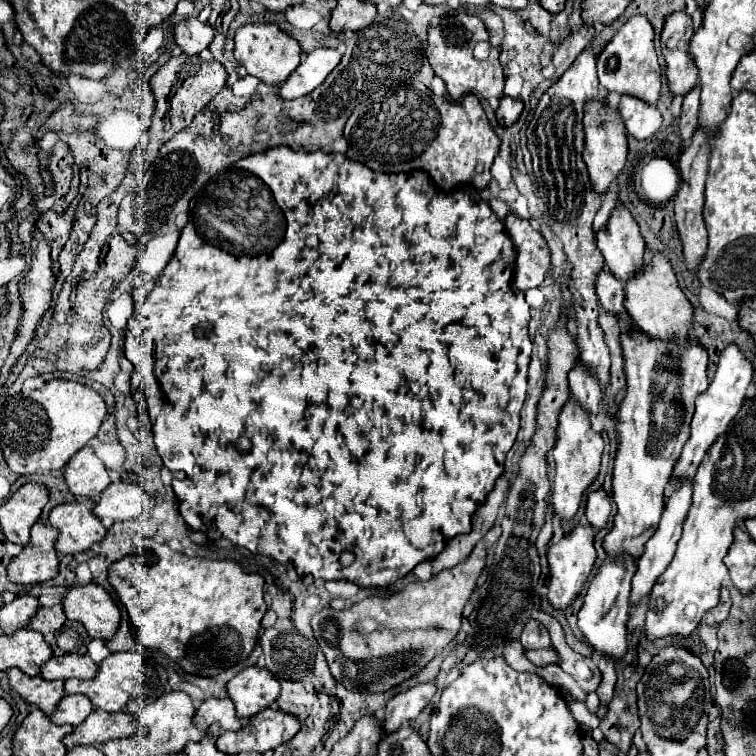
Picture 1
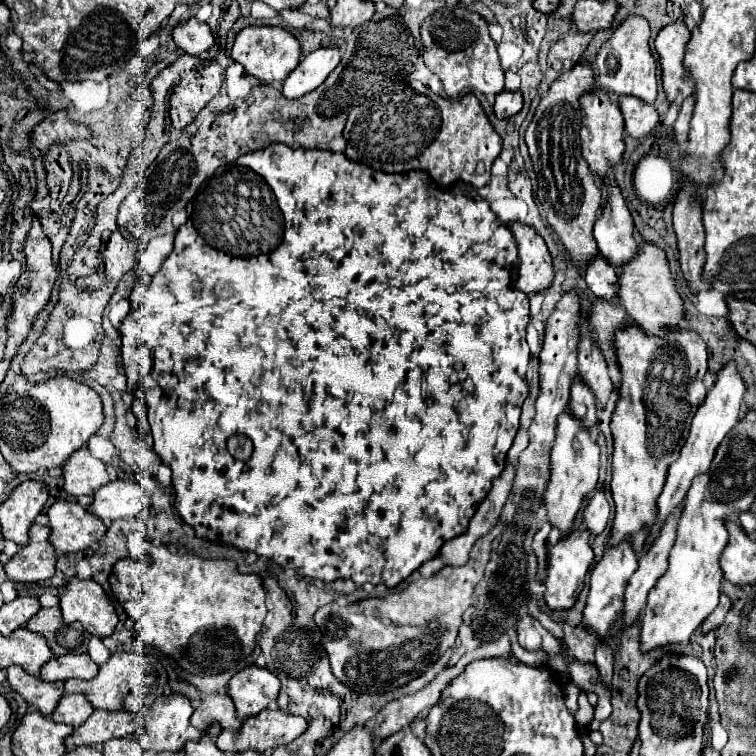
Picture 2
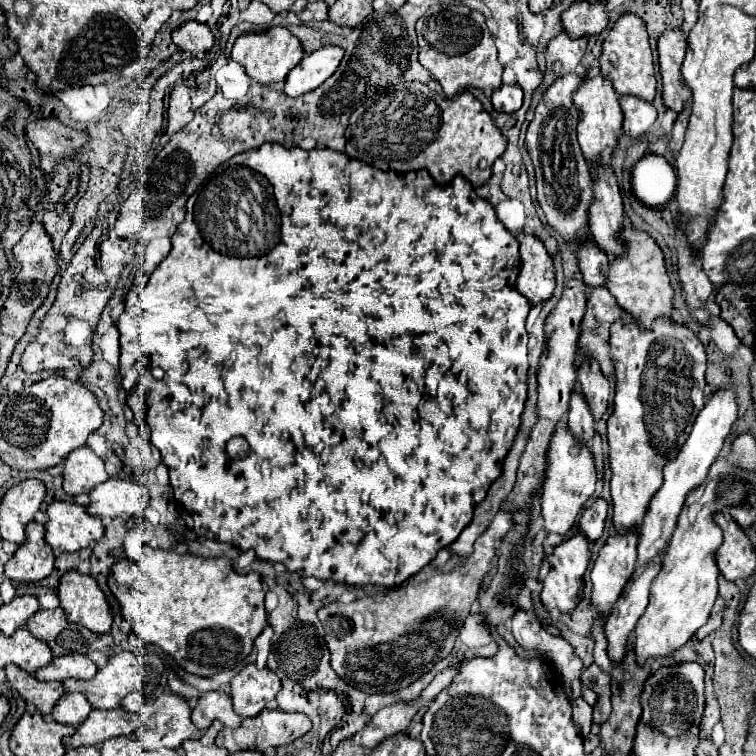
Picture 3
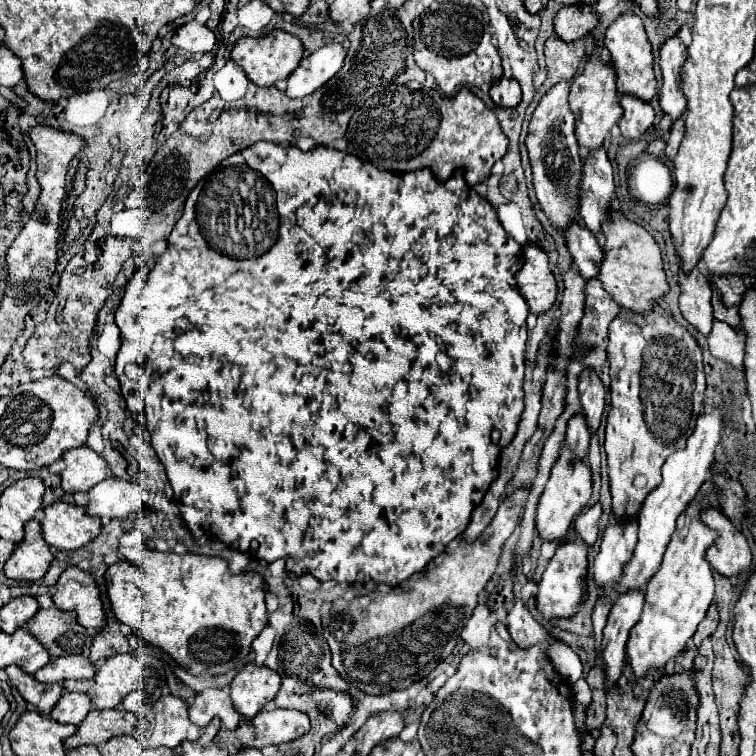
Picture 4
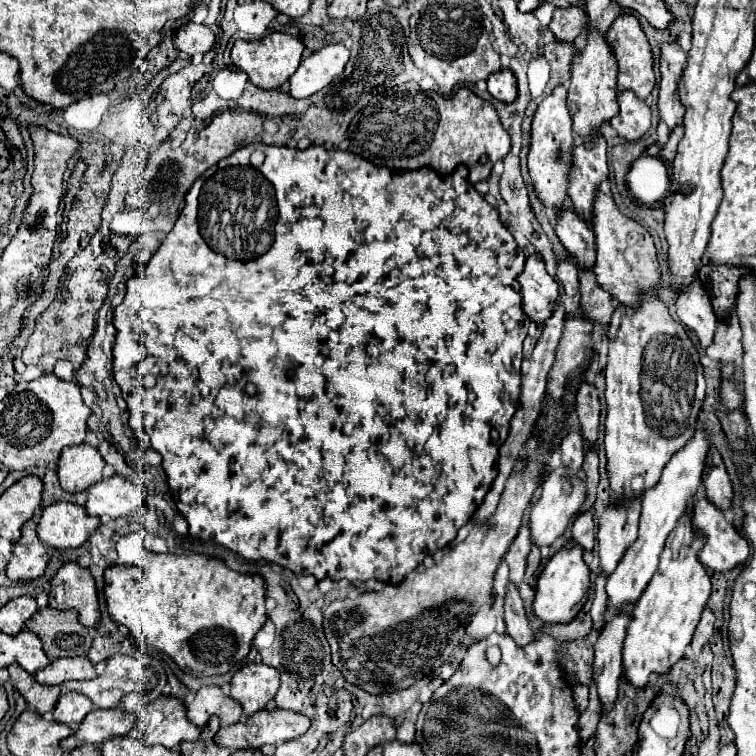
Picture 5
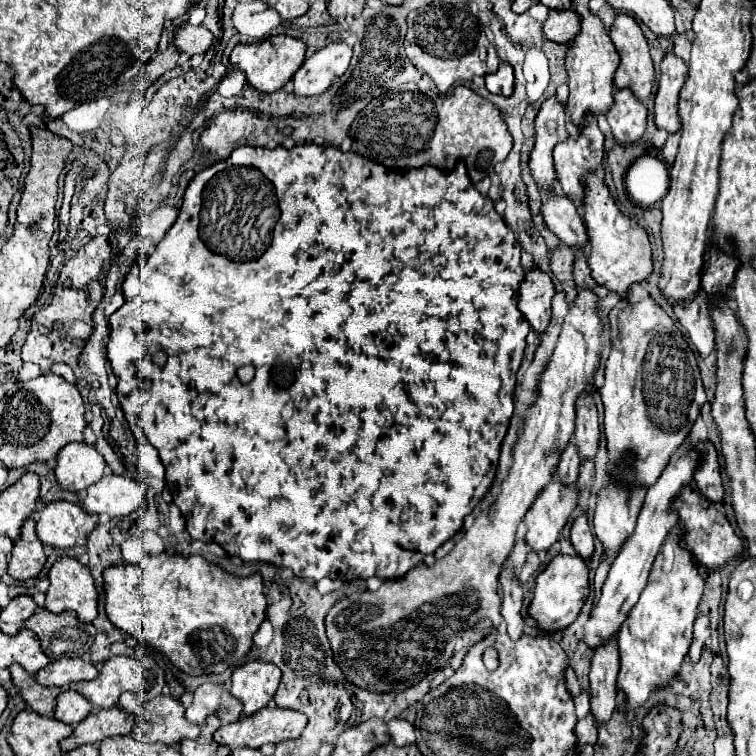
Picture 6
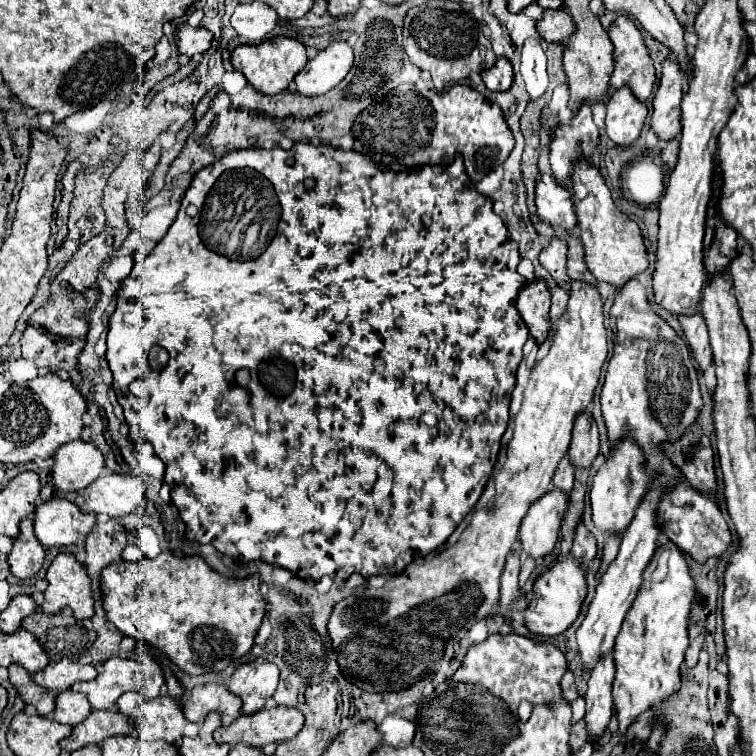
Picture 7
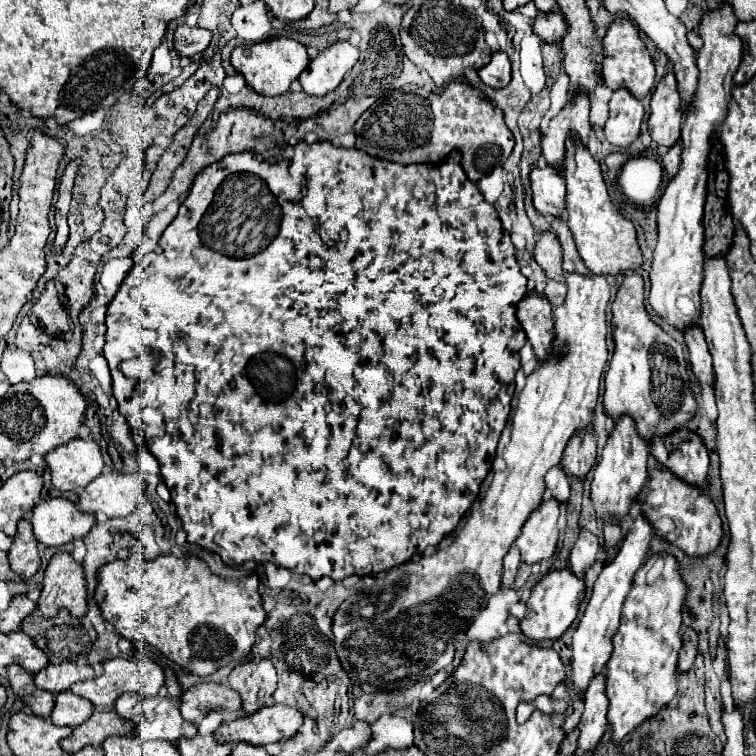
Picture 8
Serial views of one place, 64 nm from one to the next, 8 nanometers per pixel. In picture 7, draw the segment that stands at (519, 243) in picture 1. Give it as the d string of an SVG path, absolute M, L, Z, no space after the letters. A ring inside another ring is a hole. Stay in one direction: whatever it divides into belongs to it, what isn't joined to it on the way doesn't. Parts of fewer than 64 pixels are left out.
M536 280L530 282L518 296L516 308L526 322L526 328L530 336L536 340L536 344L542 344L548 338L548 332L552 328L550 322L550 292L546 282Z

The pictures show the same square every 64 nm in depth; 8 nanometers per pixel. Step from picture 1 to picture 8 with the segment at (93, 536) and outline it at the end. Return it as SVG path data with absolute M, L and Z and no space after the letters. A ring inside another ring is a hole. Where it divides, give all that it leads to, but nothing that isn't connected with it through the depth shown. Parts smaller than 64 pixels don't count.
M48 498L34 506L32 528L44 546L62 546L84 538L94 526L94 514L84 514L66 498Z

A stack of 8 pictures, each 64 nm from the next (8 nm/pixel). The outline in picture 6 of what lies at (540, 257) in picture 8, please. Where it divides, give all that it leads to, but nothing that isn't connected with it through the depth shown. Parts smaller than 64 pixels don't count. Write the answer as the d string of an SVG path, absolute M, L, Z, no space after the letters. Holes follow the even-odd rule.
M560 244L556 250L548 254L548 258L550 258L550 270L562 284L562 290L568 296L568 304L570 304L576 296L576 284L572 280L572 248Z

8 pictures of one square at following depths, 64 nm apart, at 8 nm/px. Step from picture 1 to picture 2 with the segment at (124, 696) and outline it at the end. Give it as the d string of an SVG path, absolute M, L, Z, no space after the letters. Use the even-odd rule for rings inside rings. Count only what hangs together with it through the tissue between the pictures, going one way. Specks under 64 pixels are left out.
M118 652L118 654L112 654L110 660L100 666L98 676L94 676L92 680L74 680L74 678L66 680L64 690L84 694L94 708L122 710L122 702L128 694L140 694L142 682L144 682L144 666L146 666L146 660L144 660L142 654L138 654L138 652Z

